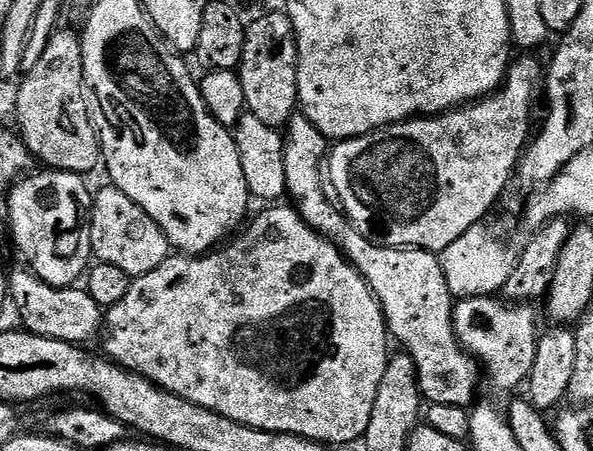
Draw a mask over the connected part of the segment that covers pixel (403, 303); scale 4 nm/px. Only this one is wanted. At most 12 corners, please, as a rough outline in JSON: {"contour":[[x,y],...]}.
{"contour":[[287,122],[286,196],[369,283],[424,402],[470,406],[442,260],[378,245],[325,184],[329,141]]}

